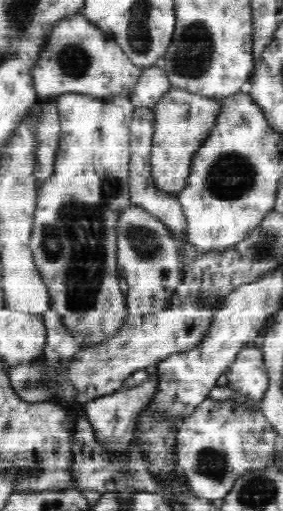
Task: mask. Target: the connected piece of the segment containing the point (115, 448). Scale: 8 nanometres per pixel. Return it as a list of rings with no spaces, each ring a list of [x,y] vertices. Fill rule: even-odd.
[[[157,364],[151,366],[146,372],[148,373],[147,381],[143,381],[141,385],[125,391],[103,395],[84,405],[85,417],[94,427],[94,436],[98,438],[98,444],[108,447],[110,453],[121,454],[125,449],[131,449],[131,441],[134,437],[133,433],[136,431],[139,413],[143,411],[145,406],[149,405],[157,391],[159,383]]]

